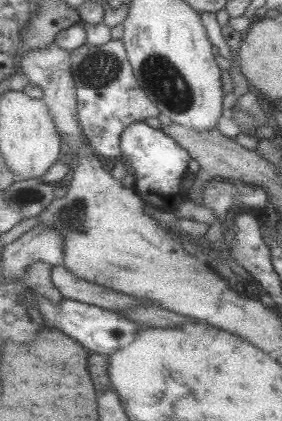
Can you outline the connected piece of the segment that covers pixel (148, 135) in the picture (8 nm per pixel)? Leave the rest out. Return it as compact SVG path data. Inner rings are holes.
M138 121L130 123L120 134L119 151L123 161L133 170L133 191L145 204L165 212L173 212L187 198L182 180L187 175L189 154L179 147L167 133Z

